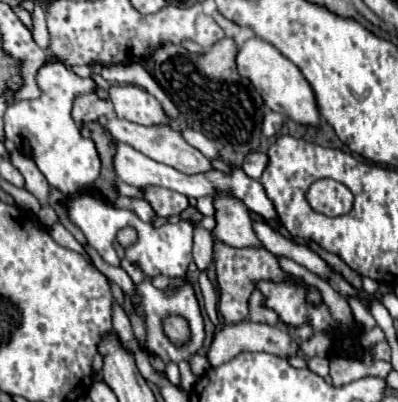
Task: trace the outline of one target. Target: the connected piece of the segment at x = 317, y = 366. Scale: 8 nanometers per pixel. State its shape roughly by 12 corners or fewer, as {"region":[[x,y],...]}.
{"region":[[312,357],[308,369],[328,379],[328,359]]}

